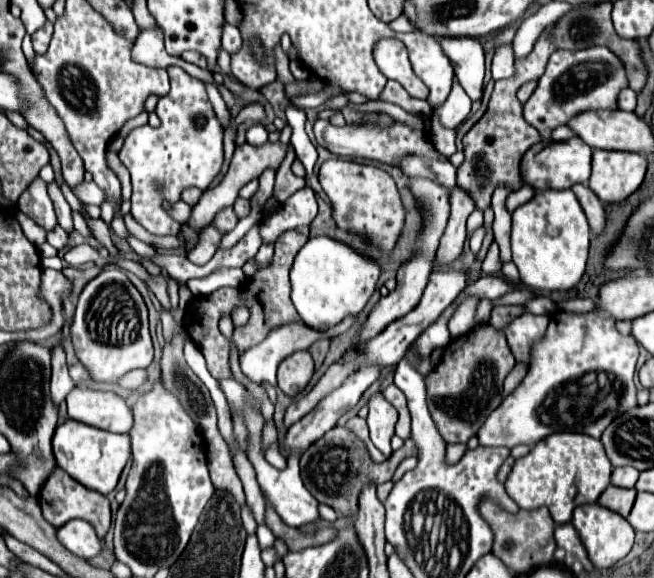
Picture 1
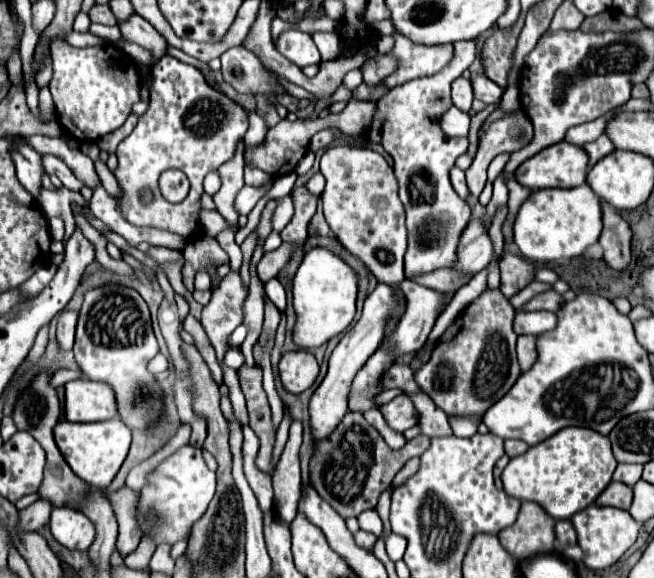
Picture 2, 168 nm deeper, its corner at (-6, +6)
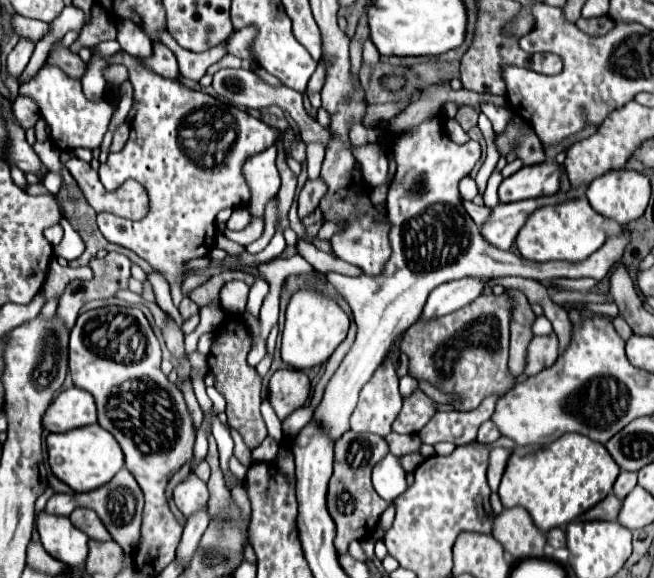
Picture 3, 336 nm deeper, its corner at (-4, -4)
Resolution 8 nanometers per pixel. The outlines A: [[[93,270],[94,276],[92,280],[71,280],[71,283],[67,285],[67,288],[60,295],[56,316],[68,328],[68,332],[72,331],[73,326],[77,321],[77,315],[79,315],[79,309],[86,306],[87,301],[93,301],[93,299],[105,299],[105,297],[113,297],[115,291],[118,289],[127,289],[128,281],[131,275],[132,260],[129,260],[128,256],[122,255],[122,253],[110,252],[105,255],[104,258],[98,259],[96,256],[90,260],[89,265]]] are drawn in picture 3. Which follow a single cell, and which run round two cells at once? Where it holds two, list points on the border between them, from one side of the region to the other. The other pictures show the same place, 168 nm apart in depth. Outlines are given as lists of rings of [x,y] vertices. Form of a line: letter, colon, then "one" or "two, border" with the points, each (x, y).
A: one

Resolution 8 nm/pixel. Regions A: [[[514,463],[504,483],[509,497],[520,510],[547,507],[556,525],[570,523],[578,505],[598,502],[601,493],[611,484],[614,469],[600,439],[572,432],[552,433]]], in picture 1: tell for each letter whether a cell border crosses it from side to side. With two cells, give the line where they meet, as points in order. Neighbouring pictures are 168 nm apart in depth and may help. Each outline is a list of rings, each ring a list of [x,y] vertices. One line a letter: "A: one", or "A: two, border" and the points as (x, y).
A: one

